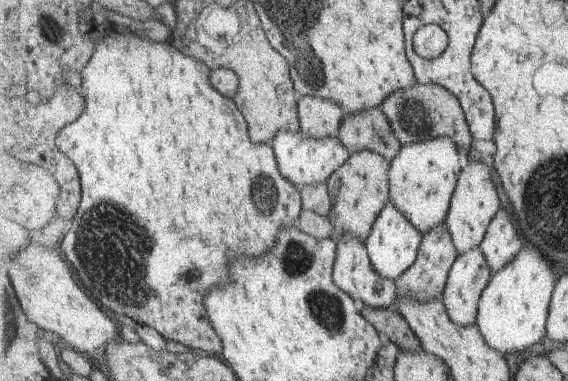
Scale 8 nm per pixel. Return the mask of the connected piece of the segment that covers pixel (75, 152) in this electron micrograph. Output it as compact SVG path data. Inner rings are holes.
M114 27L108 32L110 34L98 43L95 55L81 73L82 89L85 89L85 111L80 119L61 129L56 138L56 145L61 152L78 168L83 193L75 221L71 222L73 227L65 235L65 241L61 245L65 251L64 257L77 269L81 283L92 299L101 303L103 309L113 309L117 313L129 315L136 323L153 327L165 340L180 342L189 349L205 351L208 355L223 354L223 341L213 328L205 306L207 293L217 287L217 283L225 283L229 275L229 261L235 255L239 255L241 251L245 253L245 257L259 257L263 253L269 253L269 249L275 247L279 235L299 221L304 210L301 189L283 177L272 144L251 141L246 117L233 98L222 95L213 87L210 81L212 70L203 61L190 57L186 50L179 51L175 45L171 45L170 40L155 43L151 39Z

